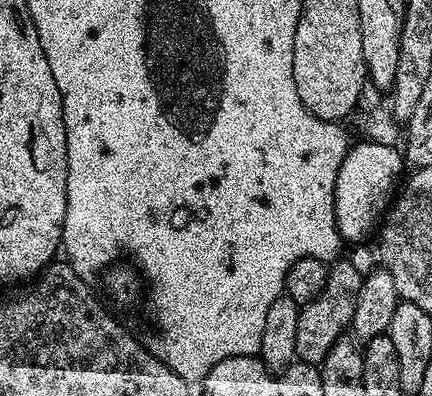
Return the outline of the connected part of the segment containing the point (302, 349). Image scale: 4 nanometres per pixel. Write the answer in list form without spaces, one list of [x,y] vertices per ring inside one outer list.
[[[335,261],[327,269],[326,283],[322,291],[299,309],[296,324],[296,355],[301,361],[321,364],[339,338],[350,330],[350,321],[356,312],[356,296],[360,296],[364,274],[353,261],[342,261]]]

